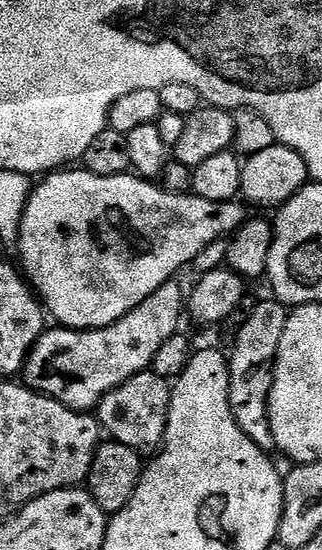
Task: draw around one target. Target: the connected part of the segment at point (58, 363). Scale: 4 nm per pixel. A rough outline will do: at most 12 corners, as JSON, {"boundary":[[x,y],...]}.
{"boundary":[[162,284],[104,328],[48,327],[28,388],[79,412],[150,369],[185,320]]}

